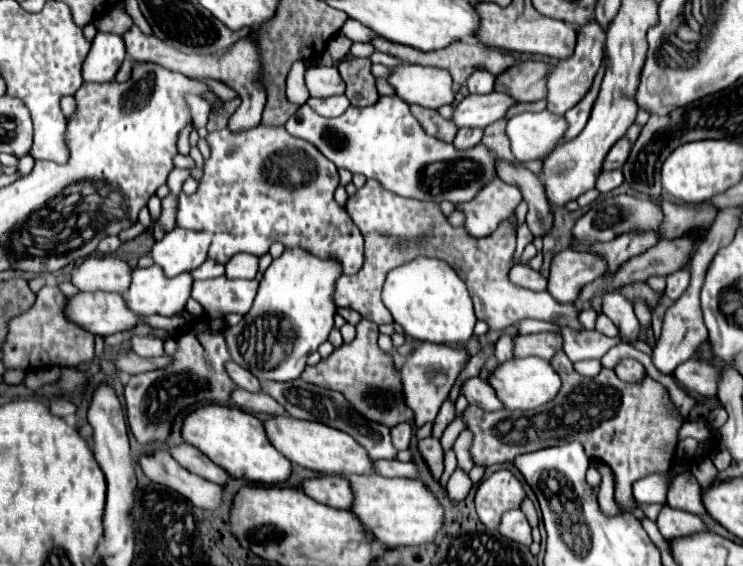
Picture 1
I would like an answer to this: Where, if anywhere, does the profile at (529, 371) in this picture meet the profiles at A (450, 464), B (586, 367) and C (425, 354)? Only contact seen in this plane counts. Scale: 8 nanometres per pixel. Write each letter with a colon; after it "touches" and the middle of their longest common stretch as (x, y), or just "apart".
A: apart
B: apart
C: apart

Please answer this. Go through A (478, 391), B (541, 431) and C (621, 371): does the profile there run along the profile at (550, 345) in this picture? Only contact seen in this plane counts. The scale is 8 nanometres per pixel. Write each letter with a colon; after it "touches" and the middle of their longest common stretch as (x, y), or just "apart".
A: apart
B: touches (555, 353)
C: apart

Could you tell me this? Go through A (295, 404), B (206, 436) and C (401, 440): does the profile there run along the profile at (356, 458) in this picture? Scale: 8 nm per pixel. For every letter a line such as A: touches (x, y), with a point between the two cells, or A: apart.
A: touches (335, 429)
B: touches (273, 446)
C: apart

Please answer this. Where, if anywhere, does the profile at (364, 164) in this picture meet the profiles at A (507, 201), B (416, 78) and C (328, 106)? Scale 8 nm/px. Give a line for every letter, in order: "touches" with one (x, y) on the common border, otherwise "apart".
A: touches (477, 192)
B: touches (403, 99)
C: touches (322, 115)

